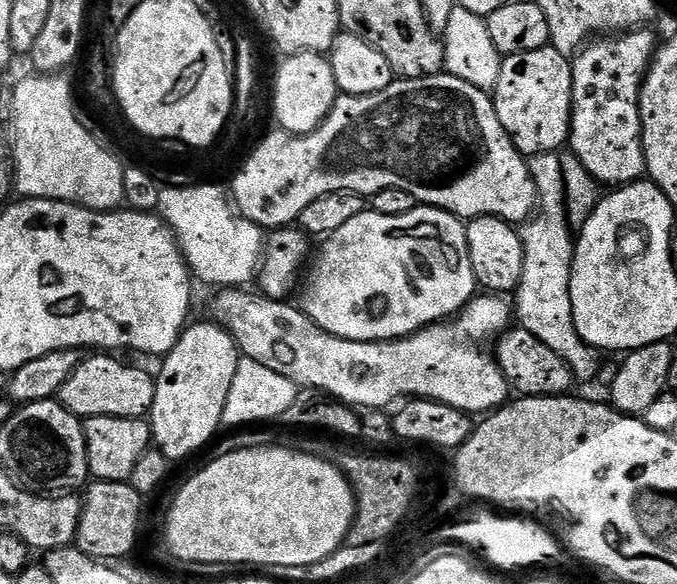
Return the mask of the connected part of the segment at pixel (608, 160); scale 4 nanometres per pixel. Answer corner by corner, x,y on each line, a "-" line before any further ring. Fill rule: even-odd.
647,27
619,34
604,34
584,45
572,60
572,130
570,150
580,159
580,165
601,185
623,186
641,179
646,172
642,118
640,117
640,91
644,79
656,57
658,39

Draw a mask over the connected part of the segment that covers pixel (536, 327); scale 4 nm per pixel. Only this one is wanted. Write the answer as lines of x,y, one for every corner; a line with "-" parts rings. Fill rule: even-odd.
525,235
523,241
522,278
514,293
514,316
519,327
530,330
538,342
546,342
546,346
550,346
550,350
554,350
554,354
558,354
558,358
570,366
577,381
595,381
602,367
601,353
591,348
578,334
570,306
573,237

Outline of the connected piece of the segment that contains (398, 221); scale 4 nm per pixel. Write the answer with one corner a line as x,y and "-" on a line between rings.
417,206
410,214
387,216
371,210
358,214
323,241
320,257
311,265
312,277
302,307
322,330
338,338
379,342
411,336
430,324
452,318
477,295
474,266
470,262
465,221
441,208

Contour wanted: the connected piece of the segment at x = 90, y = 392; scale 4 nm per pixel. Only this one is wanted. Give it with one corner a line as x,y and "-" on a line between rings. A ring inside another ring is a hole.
92,354
81,359
78,370
70,374
62,386
59,401
75,416
113,416
114,418
144,418
152,411
156,382
153,373
143,372
132,364
123,364
112,354

